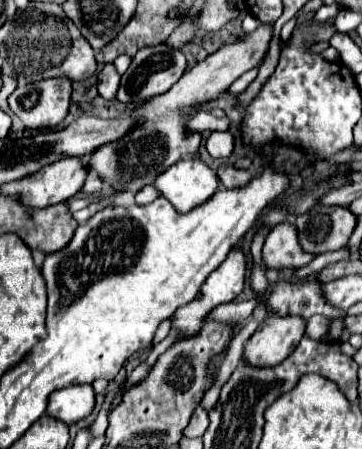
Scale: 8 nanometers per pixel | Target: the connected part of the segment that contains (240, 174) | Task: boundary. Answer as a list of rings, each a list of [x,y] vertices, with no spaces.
[[[220,166],[216,170],[216,174],[218,174],[218,180],[224,188],[240,188],[252,180],[252,174],[248,170],[240,170],[234,166]]]

